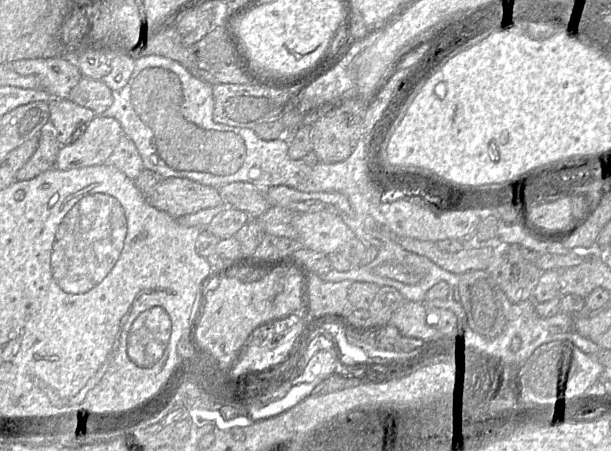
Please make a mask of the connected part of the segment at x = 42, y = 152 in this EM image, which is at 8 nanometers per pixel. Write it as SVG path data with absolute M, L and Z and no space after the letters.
M48 121L39 132L37 149L16 174L16 181L33 179L39 174L54 167L61 148L56 138L56 131Z

